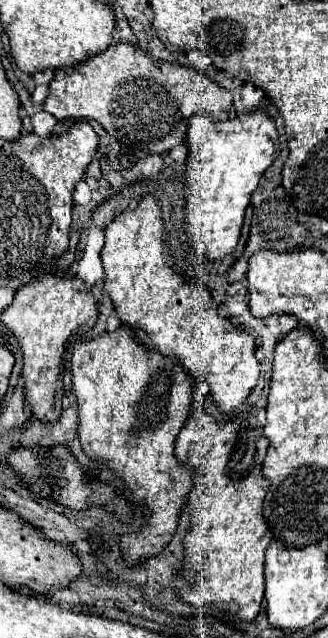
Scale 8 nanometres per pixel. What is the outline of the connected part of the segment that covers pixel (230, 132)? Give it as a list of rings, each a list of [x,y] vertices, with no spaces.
[[[204,112],[196,114],[192,120],[188,120],[186,132],[186,144],[188,144],[188,176],[186,176],[186,201],[184,214],[186,214],[186,236],[196,252],[206,256],[210,262],[216,262],[228,254],[234,252],[240,230],[244,222],[246,206],[250,204],[250,196],[258,186],[260,176],[264,170],[274,162],[276,144],[272,138],[278,138],[278,132],[274,128],[274,122],[264,112],[254,112],[238,118],[228,118],[224,122],[216,122],[210,116],[204,116]]]

